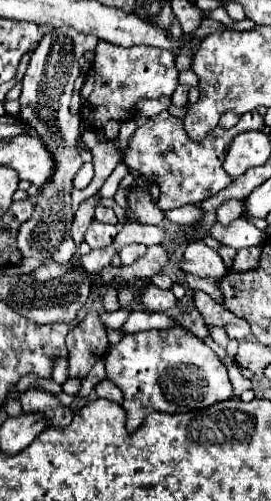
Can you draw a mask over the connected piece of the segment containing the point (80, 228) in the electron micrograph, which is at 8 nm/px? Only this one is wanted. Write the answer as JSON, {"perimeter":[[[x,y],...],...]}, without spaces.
{"perimeter":[[[91,195],[89,199],[85,199],[79,205],[79,209],[75,213],[75,219],[73,219],[73,225],[71,225],[71,235],[73,235],[73,239],[75,239],[77,245],[83,241],[83,235],[85,235],[89,223],[93,221],[93,211],[95,211],[95,207],[99,203],[101,203],[101,197],[99,195]]]}

